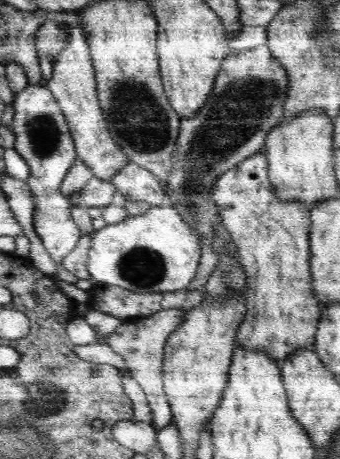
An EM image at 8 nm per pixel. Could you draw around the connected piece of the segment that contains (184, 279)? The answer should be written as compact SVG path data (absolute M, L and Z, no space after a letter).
M170 204L151 206L144 214L95 231L87 270L96 283L120 287L142 295L158 295L186 289L201 260L199 234L186 224Z

